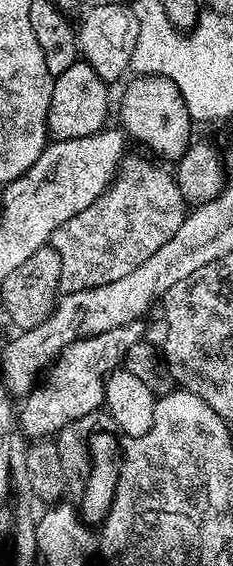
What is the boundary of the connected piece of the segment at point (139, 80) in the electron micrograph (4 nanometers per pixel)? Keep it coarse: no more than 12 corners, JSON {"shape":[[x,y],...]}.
{"shape":[[141,75],[119,115],[130,138],[172,161],[193,142],[177,85]]}

